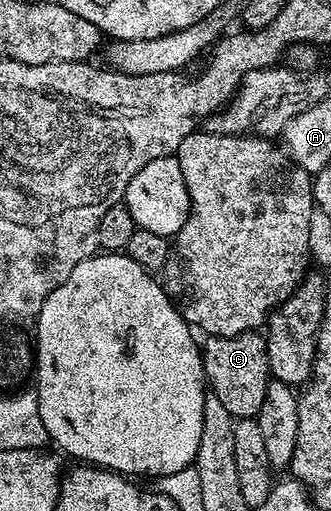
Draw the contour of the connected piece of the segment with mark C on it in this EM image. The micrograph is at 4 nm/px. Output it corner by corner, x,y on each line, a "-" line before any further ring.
250,332
235,336
209,336
204,341
201,362
205,366
208,389
215,396
219,396
219,401
227,407
227,412
231,412
231,416
235,420
240,418
256,419
257,413
260,412
260,405
267,396
267,388
271,379
264,337
260,333

